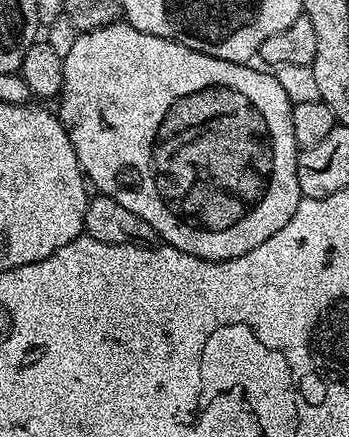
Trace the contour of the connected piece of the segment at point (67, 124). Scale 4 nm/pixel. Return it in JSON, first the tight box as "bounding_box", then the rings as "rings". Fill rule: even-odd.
{"bounding_box":[59,24,302,262],"rings":[[[128,24],[104,26],[98,30],[78,33],[71,52],[67,52],[59,95],[59,117],[65,131],[69,133],[86,179],[92,185],[94,182],[100,193],[111,196],[119,204],[123,204],[123,208],[135,212],[135,216],[143,216],[143,220],[151,224],[162,243],[174,246],[196,258],[206,258],[208,262],[221,262],[225,258],[243,256],[251,252],[251,248],[259,248],[263,240],[275,236],[275,232],[279,232],[279,228],[283,228],[283,224],[287,224],[287,220],[295,216],[295,208],[302,200],[297,179],[299,147],[295,132],[291,128],[293,102],[285,91],[284,84],[273,75],[276,73],[261,70],[256,70],[253,64],[228,62],[200,54],[199,51],[180,46],[169,38],[139,32]]]}

